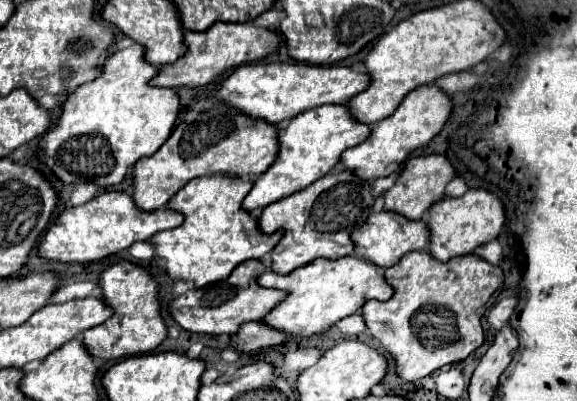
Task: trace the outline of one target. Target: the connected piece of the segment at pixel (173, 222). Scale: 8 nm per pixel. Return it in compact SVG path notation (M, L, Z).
M107 191L99 193L85 205L63 211L57 221L47 227L45 237L39 243L39 255L61 263L99 261L103 257L129 249L135 241L145 241L163 229L173 229L181 221L183 217L175 215L175 211L167 211L167 207L157 211L139 211L131 195L123 191Z

